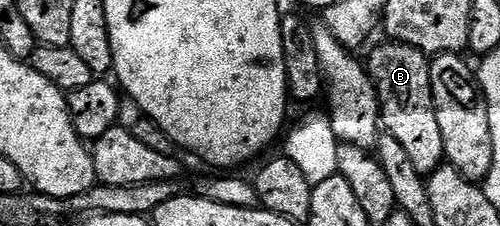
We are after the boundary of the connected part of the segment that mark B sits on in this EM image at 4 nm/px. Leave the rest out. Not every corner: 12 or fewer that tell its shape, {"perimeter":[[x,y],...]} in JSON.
{"perimeter":[[390,39],[365,61],[382,128],[417,171],[445,161],[431,61]]}

